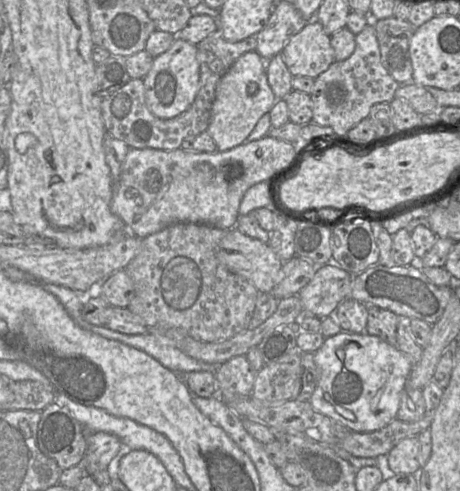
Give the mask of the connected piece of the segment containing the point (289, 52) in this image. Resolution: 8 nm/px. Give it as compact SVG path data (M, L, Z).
M315 19L307 21L302 30L290 38L281 54L293 77L315 79L335 61L331 36Z

